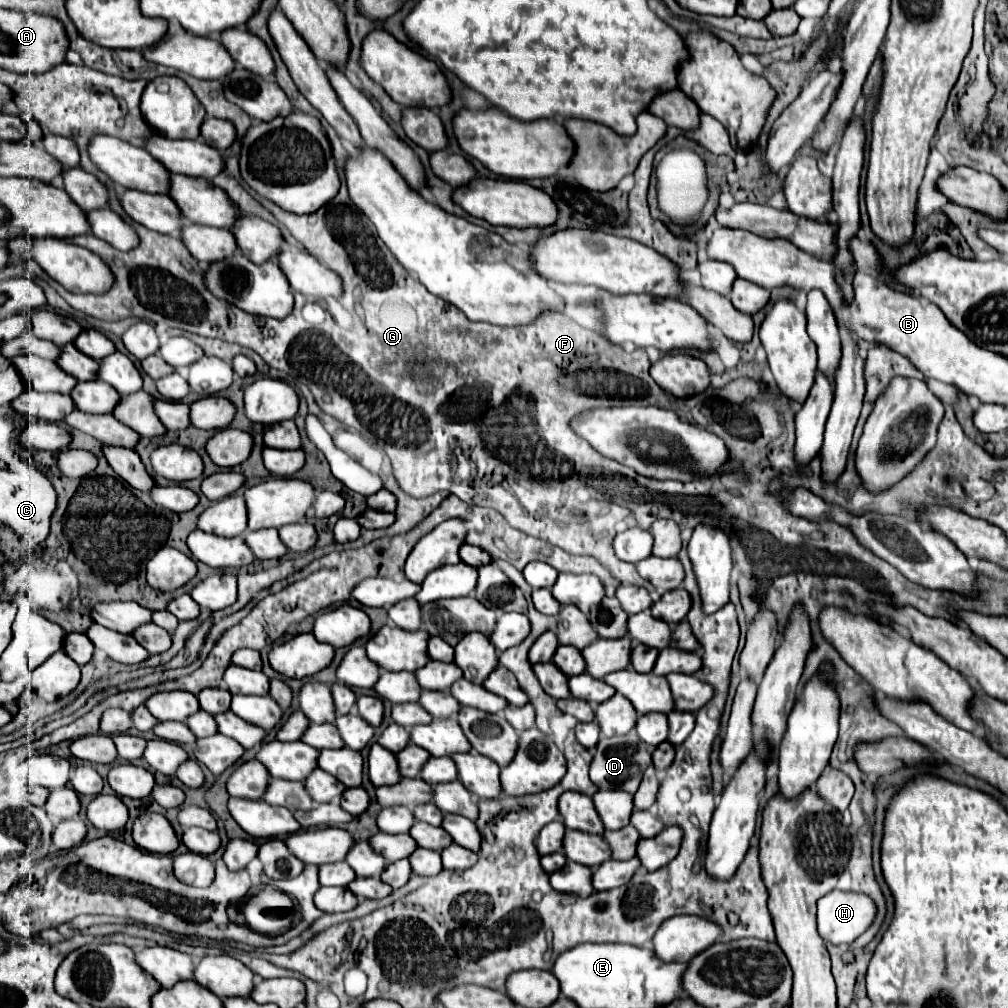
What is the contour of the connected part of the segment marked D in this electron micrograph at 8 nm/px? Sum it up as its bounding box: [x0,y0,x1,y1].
[590,730,652,794]

